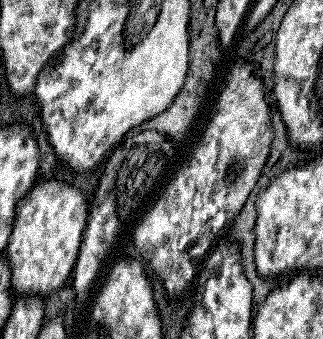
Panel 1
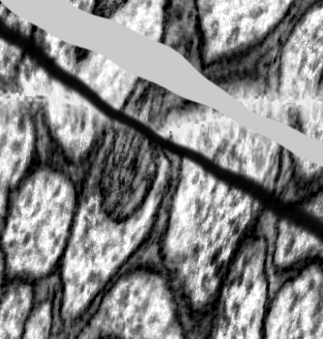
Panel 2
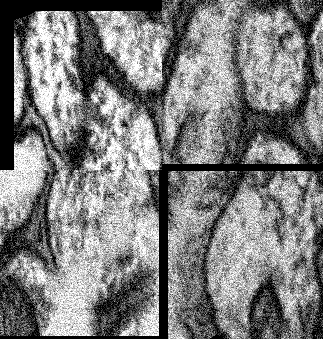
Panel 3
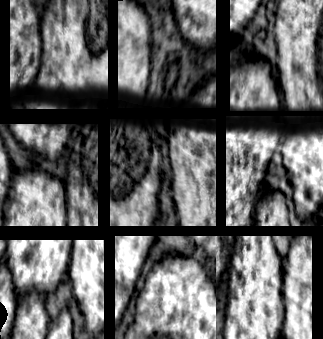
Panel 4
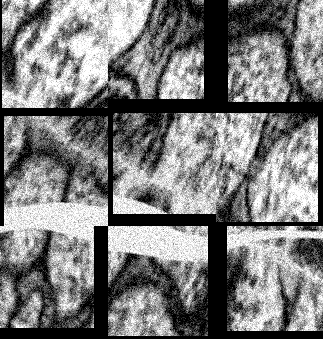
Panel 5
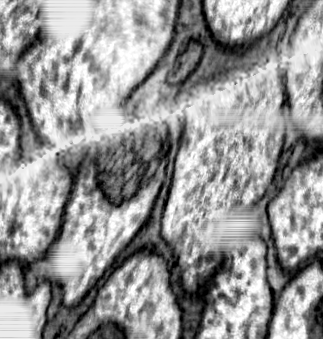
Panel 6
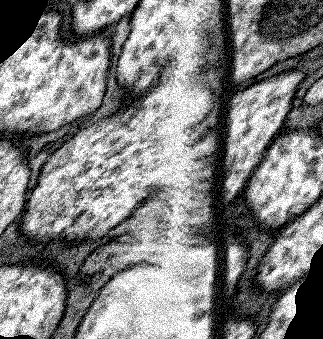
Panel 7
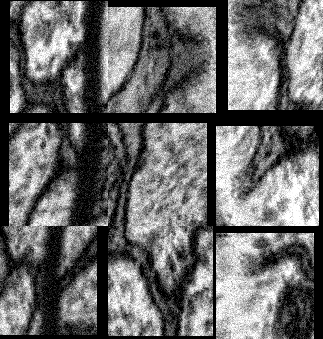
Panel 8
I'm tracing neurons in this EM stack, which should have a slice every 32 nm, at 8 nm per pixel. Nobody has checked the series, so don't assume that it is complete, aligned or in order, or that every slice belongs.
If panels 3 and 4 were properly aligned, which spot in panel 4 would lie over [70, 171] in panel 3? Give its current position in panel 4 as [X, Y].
[257, 161]

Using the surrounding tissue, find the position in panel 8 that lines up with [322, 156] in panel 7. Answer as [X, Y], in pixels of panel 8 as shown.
[18, 245]

